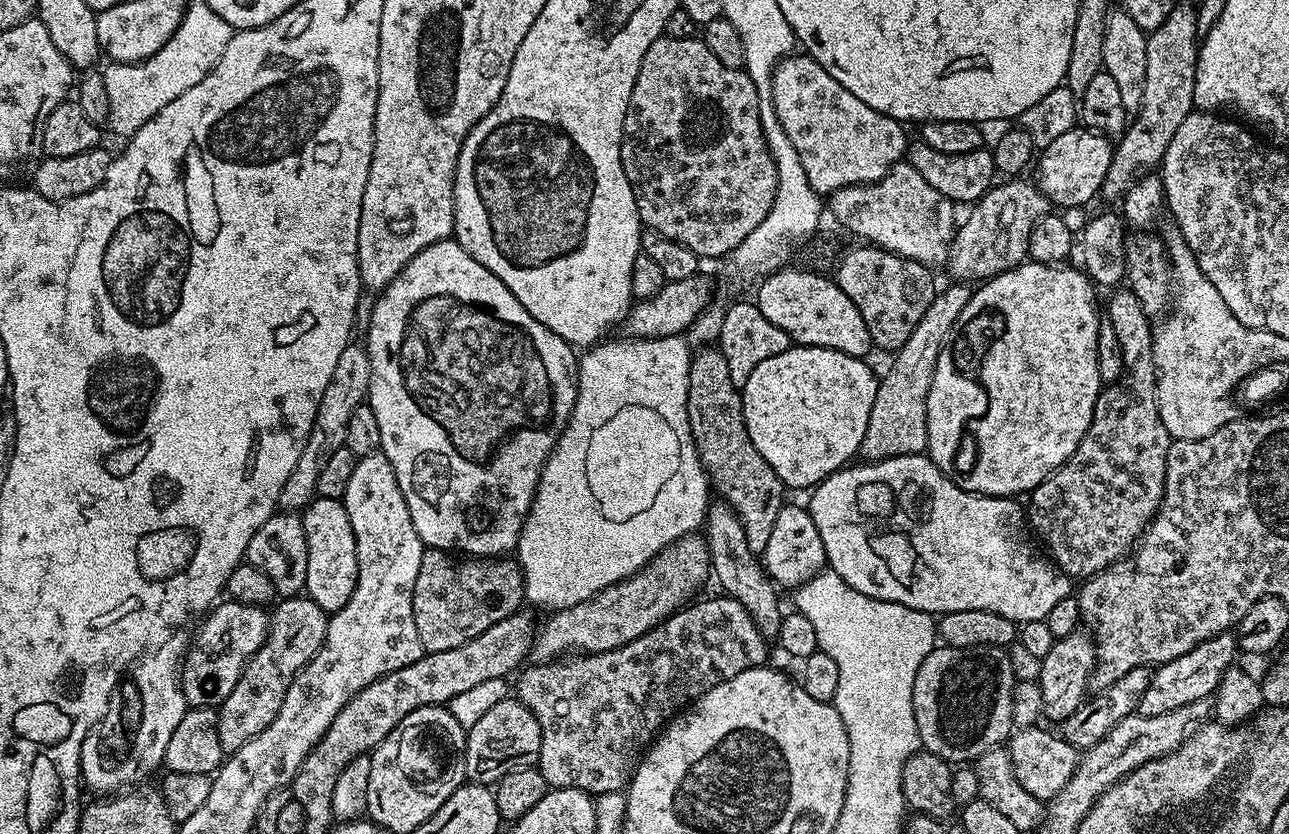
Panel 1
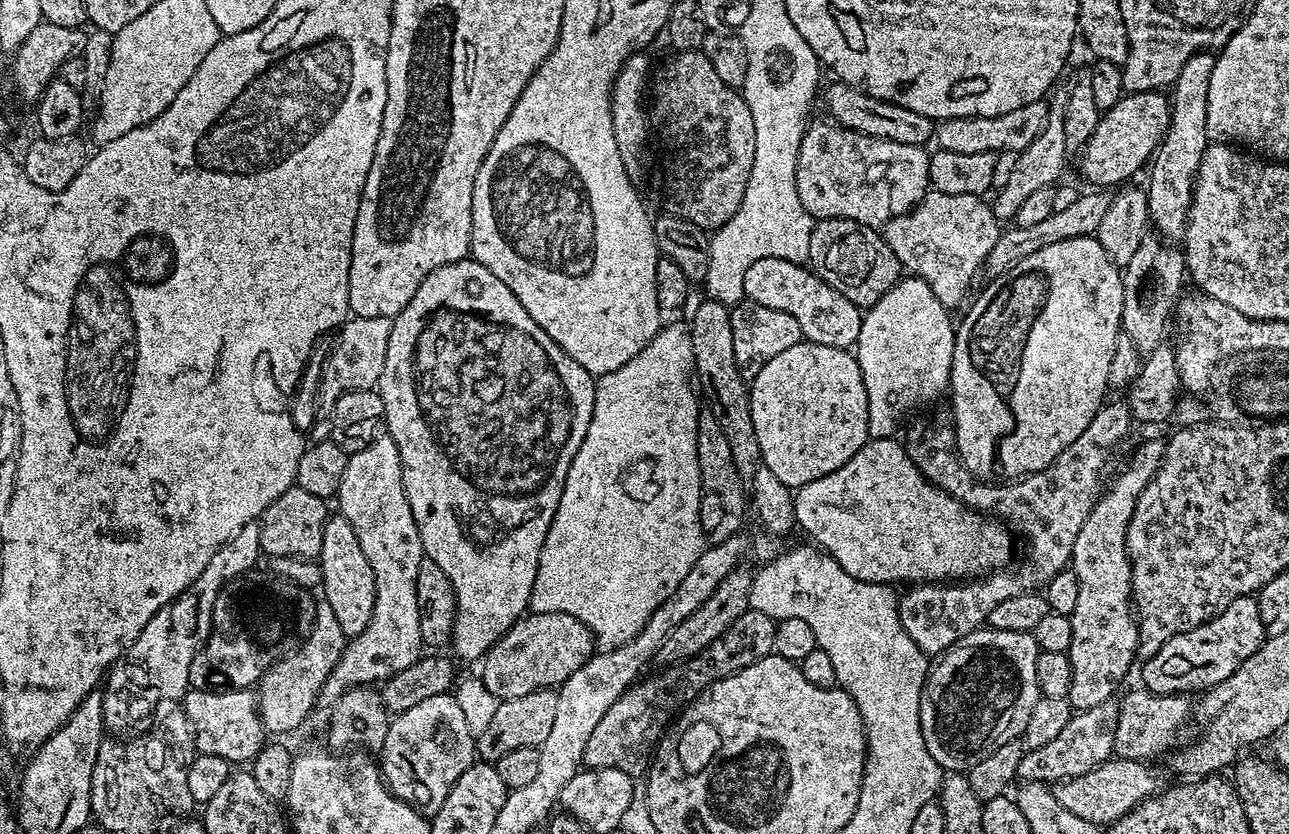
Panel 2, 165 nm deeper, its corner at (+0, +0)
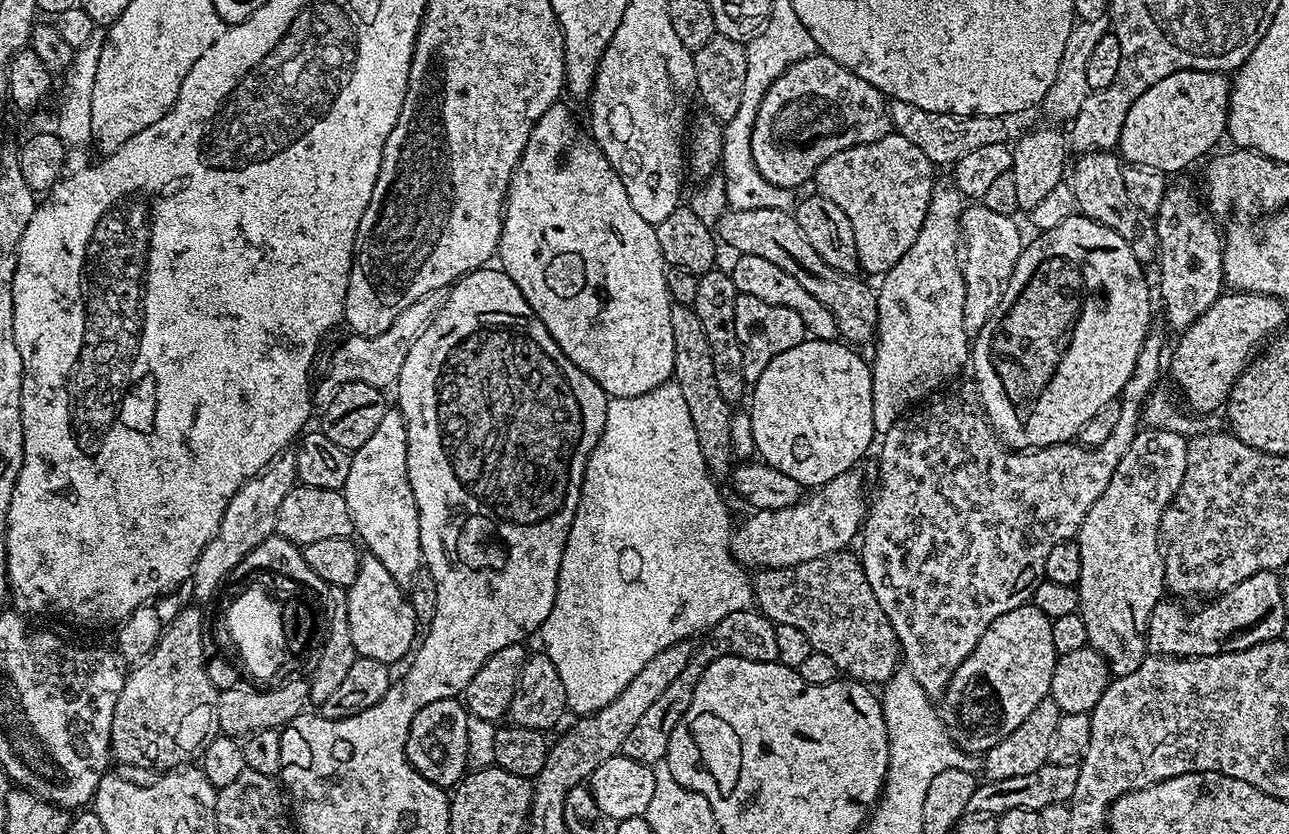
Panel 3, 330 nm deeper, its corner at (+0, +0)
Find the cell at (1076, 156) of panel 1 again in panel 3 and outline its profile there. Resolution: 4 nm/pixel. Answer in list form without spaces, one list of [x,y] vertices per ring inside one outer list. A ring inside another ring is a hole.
[[[1182,70],[1162,78],[1162,82],[1154,82],[1154,86],[1146,90],[1146,94],[1140,95],[1134,101],[1134,106],[1130,106],[1130,114],[1126,114],[1126,122],[1122,122],[1119,155],[1129,165],[1154,166],[1154,170],[1162,170],[1166,174],[1180,172],[1183,168],[1190,167],[1195,160],[1203,161],[1213,151],[1211,148],[1220,139],[1222,141],[1225,139],[1228,126],[1229,91],[1229,77],[1222,72]]]

